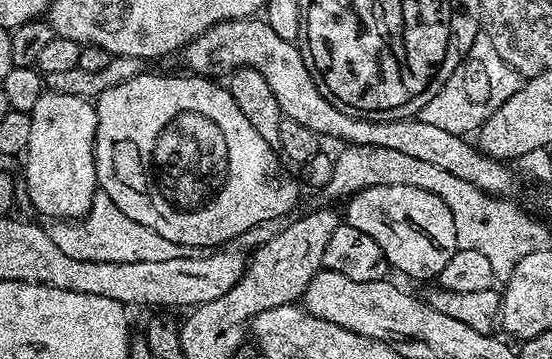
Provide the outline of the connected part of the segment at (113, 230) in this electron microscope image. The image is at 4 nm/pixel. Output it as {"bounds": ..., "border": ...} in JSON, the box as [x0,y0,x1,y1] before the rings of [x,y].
{"bounds":[51,190,191,264],"border":[[[98,190],[93,196],[93,205],[89,213],[80,223],[61,222],[52,229],[51,235],[63,253],[86,260],[87,262],[113,262],[115,264],[135,264],[139,262],[175,262],[175,258],[189,256],[191,249],[179,242],[171,242],[163,238],[148,226],[135,222],[135,218],[127,218],[107,194]]]}

